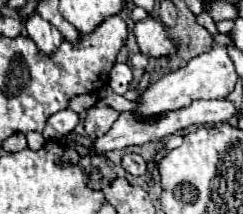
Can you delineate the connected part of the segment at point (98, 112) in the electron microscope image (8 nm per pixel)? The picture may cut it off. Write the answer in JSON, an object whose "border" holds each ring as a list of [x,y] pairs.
{"border":[[[96,104],[92,108],[88,108],[86,112],[86,134],[90,138],[98,138],[102,136],[102,132],[108,132],[110,126],[114,124],[114,120],[118,118],[118,112],[112,110],[106,104]]]}

